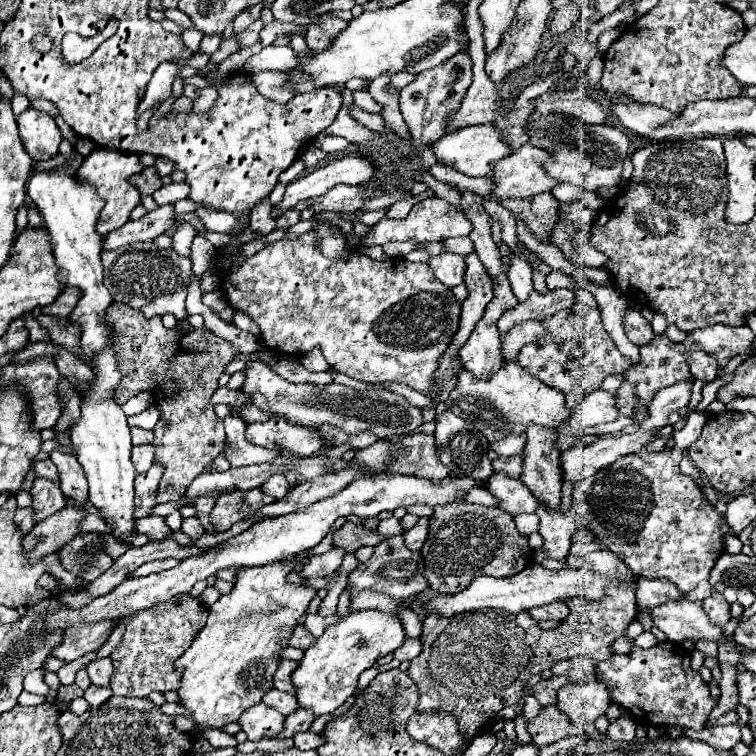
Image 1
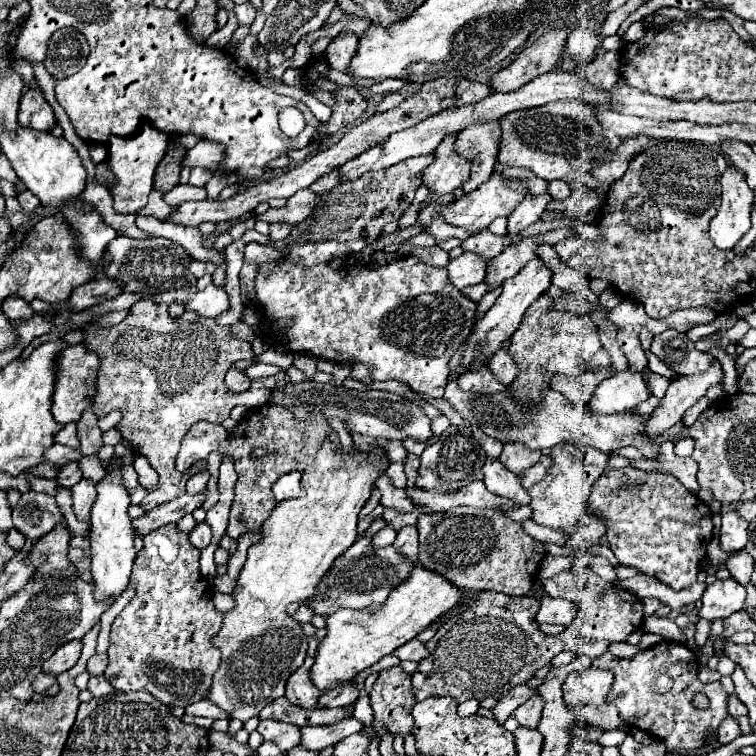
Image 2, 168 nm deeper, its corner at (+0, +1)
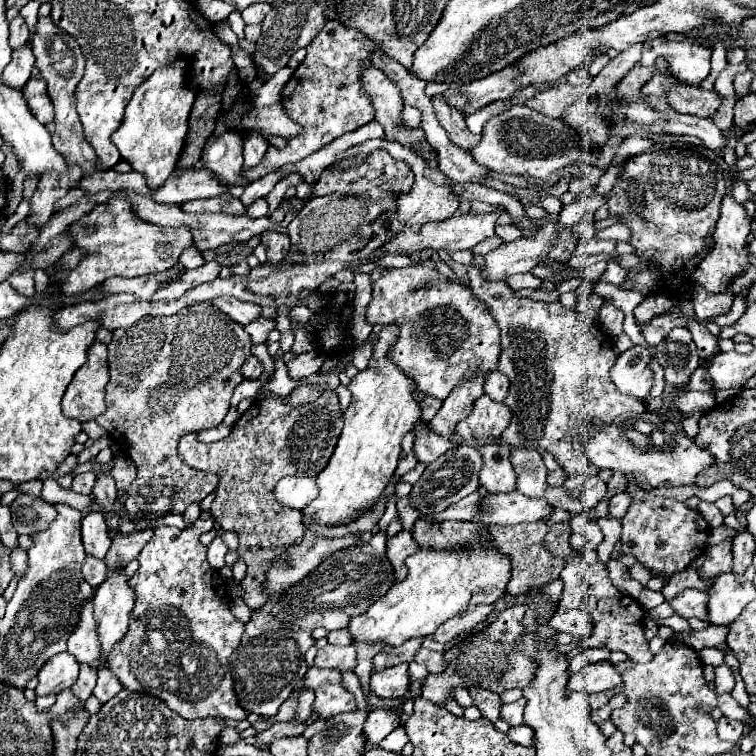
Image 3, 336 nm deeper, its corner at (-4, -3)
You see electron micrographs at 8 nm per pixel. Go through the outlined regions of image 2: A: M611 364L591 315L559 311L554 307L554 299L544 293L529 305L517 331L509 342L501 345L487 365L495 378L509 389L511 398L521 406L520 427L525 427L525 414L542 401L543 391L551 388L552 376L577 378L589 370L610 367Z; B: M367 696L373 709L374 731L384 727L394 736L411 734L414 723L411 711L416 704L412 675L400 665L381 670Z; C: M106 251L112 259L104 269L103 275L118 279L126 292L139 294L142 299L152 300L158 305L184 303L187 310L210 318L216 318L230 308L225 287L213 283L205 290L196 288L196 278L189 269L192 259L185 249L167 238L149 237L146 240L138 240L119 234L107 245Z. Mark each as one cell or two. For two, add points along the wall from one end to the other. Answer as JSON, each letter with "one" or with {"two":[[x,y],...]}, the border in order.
{"A":{"two":[[509,342],[507,350],[516,364],[518,372],[508,387]]},"B":"one","C":"one"}

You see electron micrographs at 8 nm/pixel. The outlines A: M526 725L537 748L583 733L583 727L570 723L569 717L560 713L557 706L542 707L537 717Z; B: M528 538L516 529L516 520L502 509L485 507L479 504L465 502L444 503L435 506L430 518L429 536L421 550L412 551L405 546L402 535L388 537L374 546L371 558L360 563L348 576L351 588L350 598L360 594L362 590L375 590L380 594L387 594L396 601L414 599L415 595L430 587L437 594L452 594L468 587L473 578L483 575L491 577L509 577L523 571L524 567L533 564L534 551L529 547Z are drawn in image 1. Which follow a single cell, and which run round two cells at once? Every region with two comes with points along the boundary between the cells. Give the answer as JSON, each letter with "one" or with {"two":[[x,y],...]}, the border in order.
{"A":"one","B":{"two":[[420,550],[424,563],[423,576],[429,586]]}}

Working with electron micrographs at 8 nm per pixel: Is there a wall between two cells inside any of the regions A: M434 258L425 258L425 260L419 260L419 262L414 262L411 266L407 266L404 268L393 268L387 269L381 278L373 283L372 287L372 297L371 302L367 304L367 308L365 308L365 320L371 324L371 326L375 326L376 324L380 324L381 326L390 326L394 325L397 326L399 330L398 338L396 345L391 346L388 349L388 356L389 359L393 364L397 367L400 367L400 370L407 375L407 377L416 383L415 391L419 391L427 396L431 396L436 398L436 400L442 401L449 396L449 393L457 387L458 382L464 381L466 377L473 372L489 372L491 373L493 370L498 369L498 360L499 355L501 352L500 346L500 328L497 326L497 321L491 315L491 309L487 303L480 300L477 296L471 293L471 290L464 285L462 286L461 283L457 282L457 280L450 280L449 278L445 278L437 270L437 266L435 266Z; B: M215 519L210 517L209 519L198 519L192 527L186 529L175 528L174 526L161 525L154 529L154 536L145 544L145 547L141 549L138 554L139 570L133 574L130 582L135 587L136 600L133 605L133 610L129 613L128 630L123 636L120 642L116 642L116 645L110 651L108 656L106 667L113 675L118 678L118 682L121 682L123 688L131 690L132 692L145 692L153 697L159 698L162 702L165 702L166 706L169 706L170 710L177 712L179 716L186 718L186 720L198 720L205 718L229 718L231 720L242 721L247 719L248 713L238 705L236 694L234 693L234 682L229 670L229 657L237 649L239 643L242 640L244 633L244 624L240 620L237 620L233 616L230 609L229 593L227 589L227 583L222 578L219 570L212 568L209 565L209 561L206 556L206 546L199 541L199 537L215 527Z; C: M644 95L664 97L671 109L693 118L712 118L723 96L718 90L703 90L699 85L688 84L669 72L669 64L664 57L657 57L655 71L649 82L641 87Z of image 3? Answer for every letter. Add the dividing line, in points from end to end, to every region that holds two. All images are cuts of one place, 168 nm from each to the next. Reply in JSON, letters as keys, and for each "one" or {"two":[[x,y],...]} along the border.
{"A":"one","B":"one","C":"one"}

